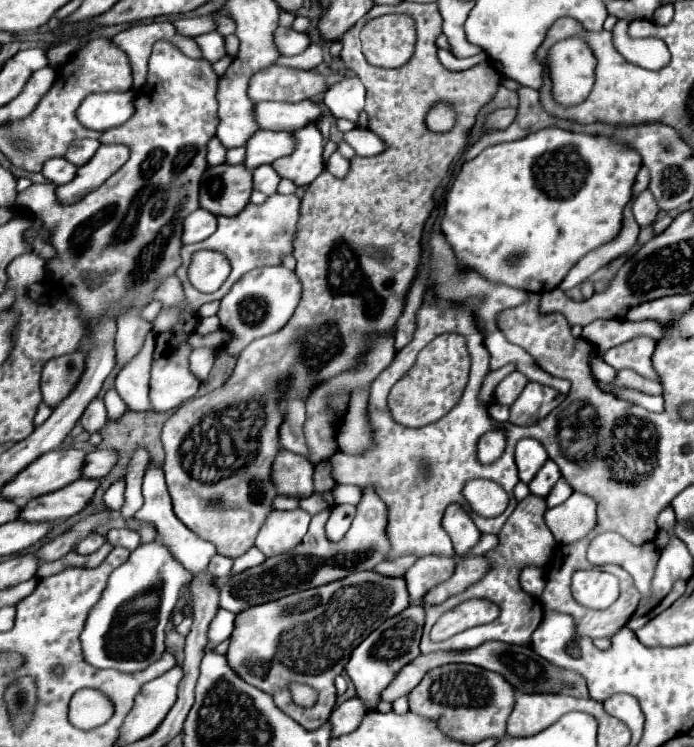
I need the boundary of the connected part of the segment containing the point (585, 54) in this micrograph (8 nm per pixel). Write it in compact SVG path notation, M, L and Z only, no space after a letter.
M582 39L556 43L546 57L554 101L562 107L585 101L594 85L594 65L596 59Z

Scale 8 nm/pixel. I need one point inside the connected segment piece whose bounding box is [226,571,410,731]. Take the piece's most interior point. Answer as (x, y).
(308, 638)

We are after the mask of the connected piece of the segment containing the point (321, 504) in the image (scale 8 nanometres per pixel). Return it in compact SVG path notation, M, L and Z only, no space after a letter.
M332 490L324 493L314 493L310 497L302 498L299 508L306 510L311 516L334 504Z

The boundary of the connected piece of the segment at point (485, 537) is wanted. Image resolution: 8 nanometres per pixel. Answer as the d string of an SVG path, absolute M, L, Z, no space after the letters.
M482 533L482 537L480 537L480 541L466 553L466 555L462 555L460 559L470 559L470 557L478 557L478 555L484 555L486 551L490 551L490 549L494 549L498 545L498 537L496 535L488 535L488 533Z

